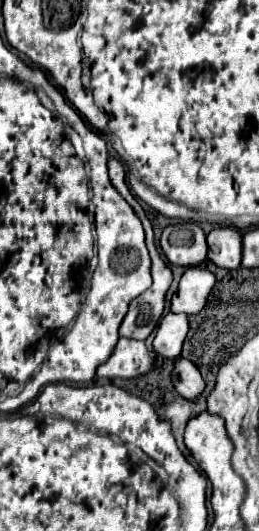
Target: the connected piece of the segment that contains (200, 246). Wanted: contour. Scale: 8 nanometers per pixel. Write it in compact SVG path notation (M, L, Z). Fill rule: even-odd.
M176 223L162 231L160 247L174 265L192 267L206 259L206 233L196 223Z

